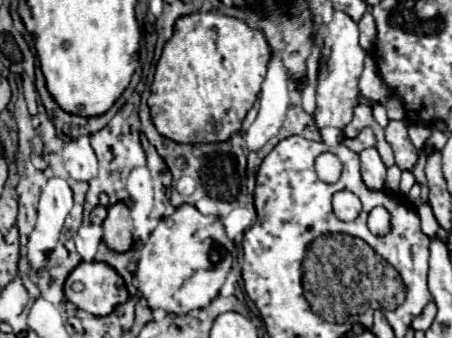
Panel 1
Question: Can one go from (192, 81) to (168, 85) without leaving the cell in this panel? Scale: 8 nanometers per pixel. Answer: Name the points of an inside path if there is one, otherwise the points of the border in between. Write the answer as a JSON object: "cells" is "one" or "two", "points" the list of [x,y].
{"cells":"one","points":[[181,89]]}

